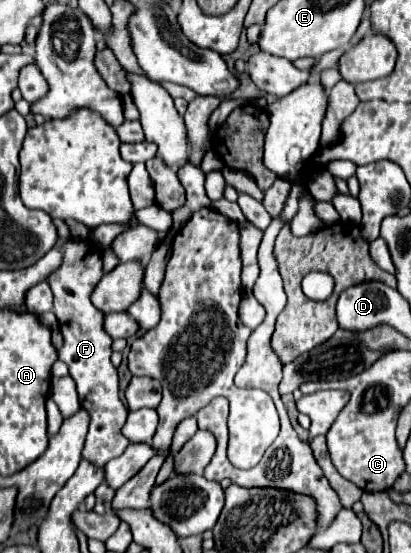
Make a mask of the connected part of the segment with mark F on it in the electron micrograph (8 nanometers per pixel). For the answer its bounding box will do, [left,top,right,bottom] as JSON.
[49,240,129,466]

